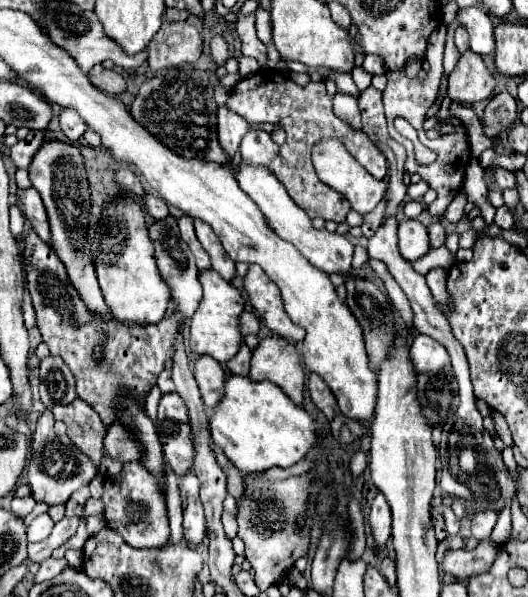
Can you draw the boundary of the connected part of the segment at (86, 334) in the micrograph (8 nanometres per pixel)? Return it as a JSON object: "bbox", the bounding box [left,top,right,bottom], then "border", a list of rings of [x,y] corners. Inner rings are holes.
{"bbox":[24,232,184,428],"border":[[[30,232],[28,240],[26,240],[26,248],[24,248],[24,262],[26,262],[26,272],[28,272],[28,288],[30,288],[30,296],[34,302],[34,310],[36,310],[36,326],[42,334],[42,340],[48,344],[52,354],[60,354],[64,358],[64,362],[68,362],[72,374],[76,376],[76,392],[78,398],[82,398],[86,404],[90,404],[102,418],[102,424],[108,428],[114,424],[116,420],[116,398],[120,396],[132,396],[140,402],[140,406],[144,406],[144,400],[150,392],[150,388],[156,384],[158,374],[164,370],[164,364],[174,356],[176,350],[176,336],[182,332],[182,322],[184,316],[174,308],[170,318],[162,318],[156,324],[136,324],[130,326],[116,322],[114,318],[102,318],[96,312],[92,314],[86,304],[82,302],[78,290],[72,286],[66,268],[62,264],[62,260],[56,256],[56,252],[44,244],[36,232]],[[100,346],[100,354],[94,354],[94,348]]]}

